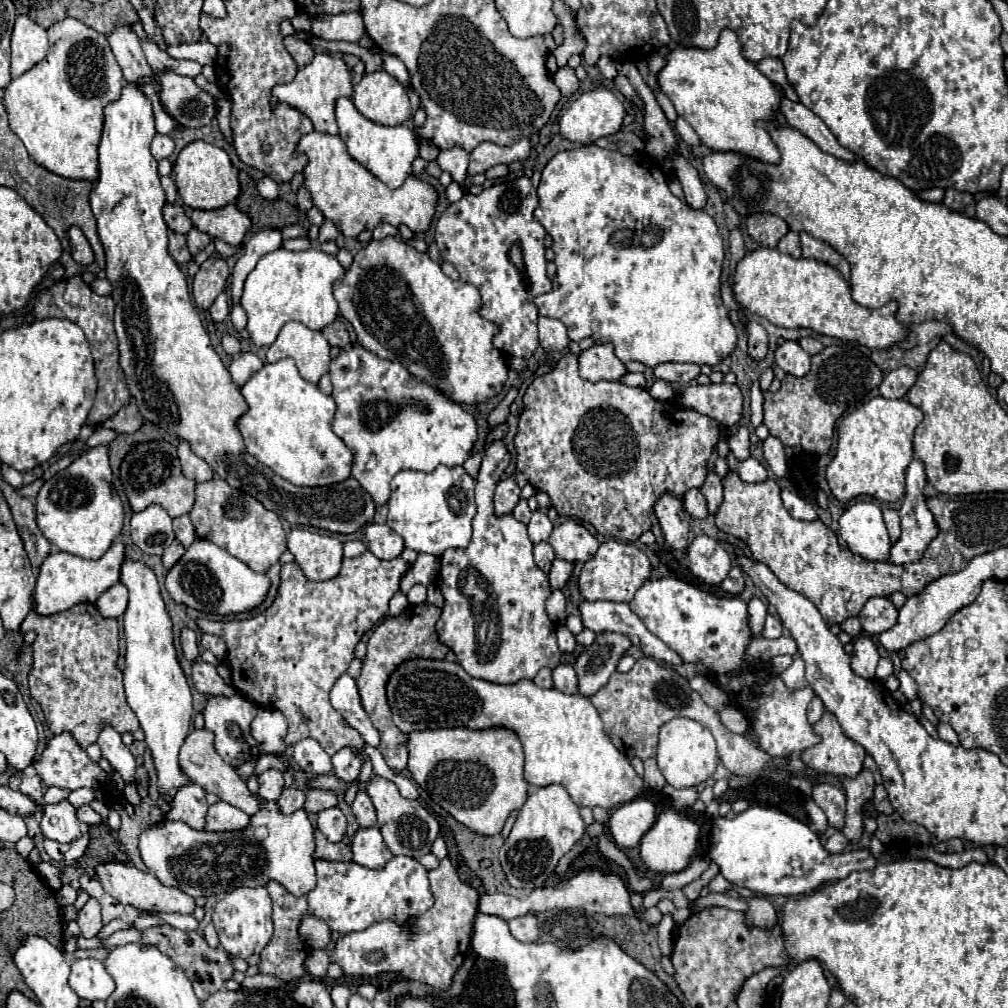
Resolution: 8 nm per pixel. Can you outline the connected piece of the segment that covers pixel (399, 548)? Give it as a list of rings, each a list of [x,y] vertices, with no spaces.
[[[369,524],[369,528],[365,528],[365,538],[369,542],[369,550],[373,550],[381,560],[397,558],[405,550],[403,538],[399,538],[399,534],[395,534],[387,524]]]

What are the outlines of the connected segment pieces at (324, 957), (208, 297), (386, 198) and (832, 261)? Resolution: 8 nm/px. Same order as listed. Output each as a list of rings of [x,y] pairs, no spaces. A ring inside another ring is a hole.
[[[313,950],[309,952],[307,960],[305,960],[305,970],[307,974],[311,974],[313,978],[323,978],[329,966],[329,954],[325,950]]]
[[[209,258],[199,266],[199,272],[193,278],[193,298],[197,308],[209,310],[217,294],[225,290],[229,268],[223,258]]]
[[[323,132],[305,134],[297,144],[297,152],[309,158],[303,170],[303,186],[311,192],[313,206],[317,206],[345,238],[357,238],[363,230],[375,230],[375,226],[383,222],[391,226],[405,224],[413,232],[425,232],[429,228],[437,204],[437,192],[431,184],[409,176],[401,188],[389,190],[377,176],[347,154],[345,142],[339,136]]]
[[[801,232],[799,236],[801,236],[801,248],[803,248],[805,258],[815,258],[815,260],[821,260],[821,262],[833,266],[843,274],[845,280],[849,280],[849,262],[833,246],[829,246],[823,240],[813,238],[807,232]]]

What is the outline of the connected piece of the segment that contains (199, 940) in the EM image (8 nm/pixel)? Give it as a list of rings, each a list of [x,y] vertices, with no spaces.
[[[169,924],[163,926],[151,926],[147,930],[141,932],[141,946],[157,946],[163,954],[167,954],[191,980],[193,990],[197,994],[197,998],[203,1002],[207,1000],[213,992],[221,990],[225,986],[227,980],[233,978],[233,962],[229,958],[229,954],[219,946],[219,948],[209,948],[205,938],[199,936],[197,932],[185,932],[185,930],[177,930]]]

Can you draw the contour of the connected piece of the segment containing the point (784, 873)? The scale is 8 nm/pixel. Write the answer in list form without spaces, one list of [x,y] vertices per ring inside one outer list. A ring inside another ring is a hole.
[[[751,806],[733,818],[717,818],[713,822],[713,830],[711,830],[709,854],[711,854],[711,860],[719,866],[721,874],[731,884],[745,886],[759,896],[811,894],[817,888],[821,888],[823,884],[829,884],[833,880],[841,880],[841,878],[849,876],[853,870],[869,870],[877,864],[869,850],[851,850],[851,852],[841,852],[841,854],[827,852],[821,838],[815,832],[811,832],[807,824],[791,818],[789,814],[785,814],[781,810],[761,808],[761,806]]]

